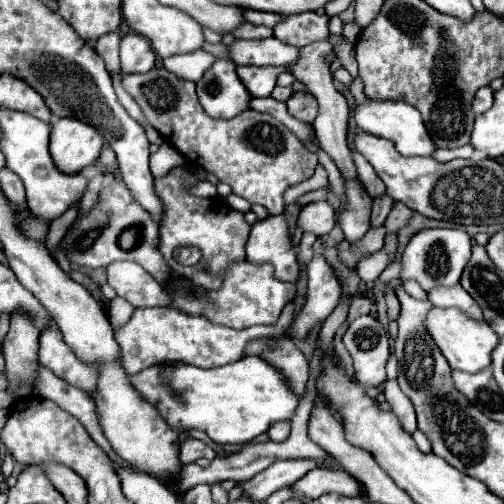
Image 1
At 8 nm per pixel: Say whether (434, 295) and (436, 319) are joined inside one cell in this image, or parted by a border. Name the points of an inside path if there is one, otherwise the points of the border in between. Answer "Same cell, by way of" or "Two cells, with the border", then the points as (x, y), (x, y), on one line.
Two cells, with the border (433, 306), (445, 308), (455, 307), (461, 310), (461, 312), (464, 312), (467, 316), (470, 316), (473, 320), (479, 322), (486, 321)

